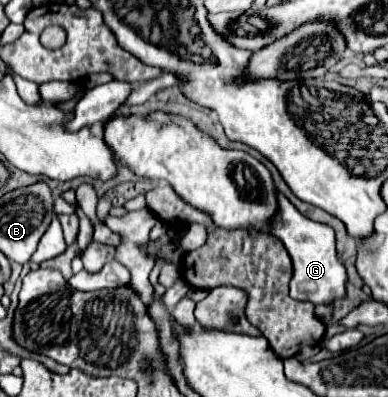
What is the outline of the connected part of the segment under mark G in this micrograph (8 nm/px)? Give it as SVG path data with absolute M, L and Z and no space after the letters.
M276 193L278 211L270 219L270 233L278 237L294 263L294 277L290 281L290 297L298 301L310 301L314 305L332 303L338 297L346 295L346 269L336 257L334 247L334 229L322 223L314 223L304 217L282 193Z

